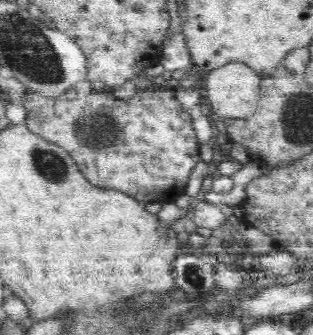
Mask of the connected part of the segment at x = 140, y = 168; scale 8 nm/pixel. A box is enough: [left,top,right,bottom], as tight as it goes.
[25,79,199,203]

